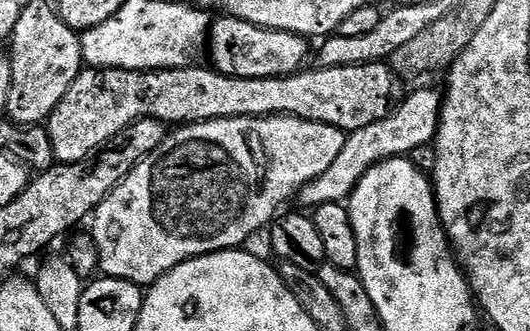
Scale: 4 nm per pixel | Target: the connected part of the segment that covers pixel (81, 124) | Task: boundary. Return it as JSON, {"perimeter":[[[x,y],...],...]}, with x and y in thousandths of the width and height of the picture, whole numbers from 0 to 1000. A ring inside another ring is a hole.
{"perimeter":[[[709,184],[698,196],[664,196],[662,202],[583,202],[566,221],[553,221],[547,233],[506,233],[504,239],[451,239],[436,227],[421,227],[411,208],[400,202],[385,202],[387,208],[368,208],[370,202],[351,202],[334,208],[274,208],[274,211],[240,211],[240,208],[204,208],[204,205],[155,205],[153,224],[142,239],[142,251],[134,251],[126,287],[119,287],[119,299],[111,299],[111,323],[104,323],[104,335],[92,353],[89,387],[96,408],[96,444],[100,447],[102,477],[117,498],[132,498],[149,480],[164,480],[164,468],[172,468],[183,450],[194,447],[209,420],[217,420],[217,408],[225,408],[225,396],[232,396],[243,378],[253,378],[262,360],[283,353],[294,366],[309,366],[325,372],[328,381],[343,378],[374,378],[379,366],[411,366],[413,360],[428,360],[430,353],[562,353],[574,366],[600,366],[611,378],[623,378],[634,390],[651,393],[653,405],[677,396],[685,384],[700,384],[700,372],[715,372],[715,360],[723,360],[734,344],[734,332],[745,314],[745,290],[749,257],[745,221],[732,193]]]}

